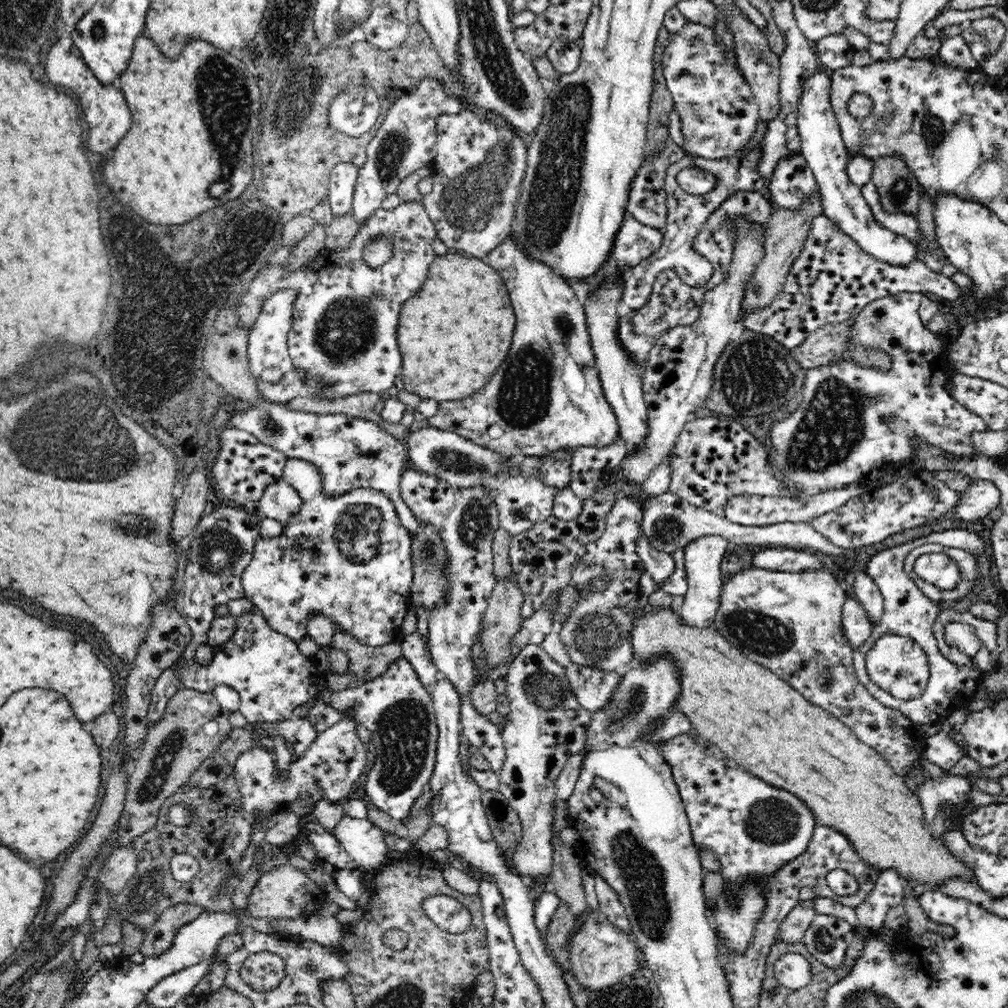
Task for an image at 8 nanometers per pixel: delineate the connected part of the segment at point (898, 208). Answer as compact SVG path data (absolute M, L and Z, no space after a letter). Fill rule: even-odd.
M882 155L873 160L871 182L880 195L880 205L890 213L916 213L920 184L905 160L897 155Z

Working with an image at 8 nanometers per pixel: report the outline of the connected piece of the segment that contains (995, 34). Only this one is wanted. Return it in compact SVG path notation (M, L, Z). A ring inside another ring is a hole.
M980 18L968 22L961 36L968 43L971 56L980 63L996 54L1006 30L1002 20L998 18Z

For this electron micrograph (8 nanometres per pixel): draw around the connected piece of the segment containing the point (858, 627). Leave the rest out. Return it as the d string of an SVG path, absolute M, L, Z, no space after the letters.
M847 598L842 608L842 629L849 638L851 647L856 650L862 646L872 632L872 621L866 613L866 609L858 602L858 599Z

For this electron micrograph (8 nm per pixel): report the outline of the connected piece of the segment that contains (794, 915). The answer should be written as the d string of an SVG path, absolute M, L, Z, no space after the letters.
M800 900L798 906L790 910L783 922L779 924L776 934L778 942L796 944L802 941L806 929L814 922L816 916L818 913L814 910L813 900Z

